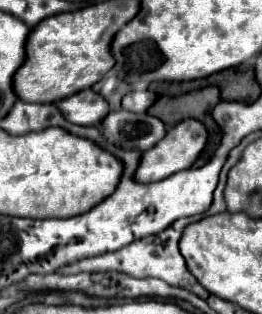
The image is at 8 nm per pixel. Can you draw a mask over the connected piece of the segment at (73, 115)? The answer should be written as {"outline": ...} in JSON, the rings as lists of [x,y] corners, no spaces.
{"outline":[[[89,88],[55,102],[55,106],[69,122],[79,126],[97,126],[99,118],[103,118],[103,114],[109,112],[105,98]]]}

